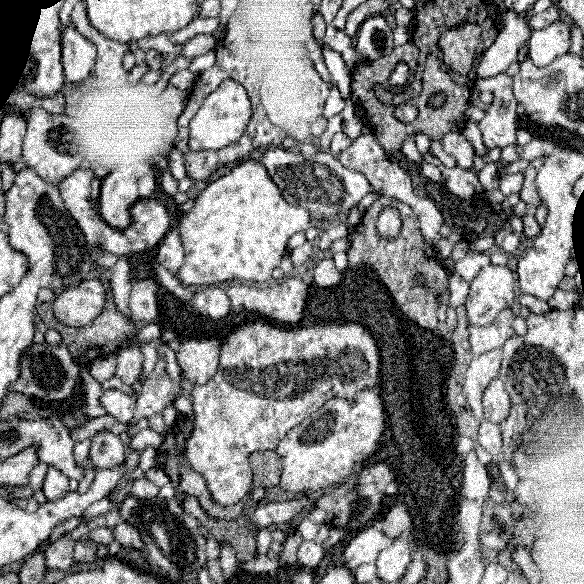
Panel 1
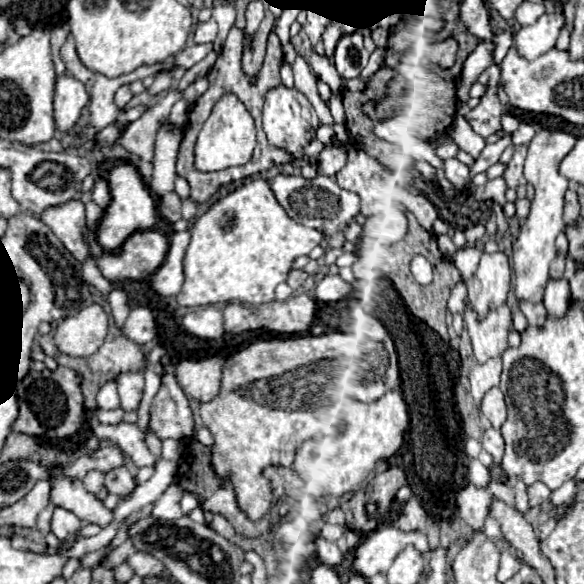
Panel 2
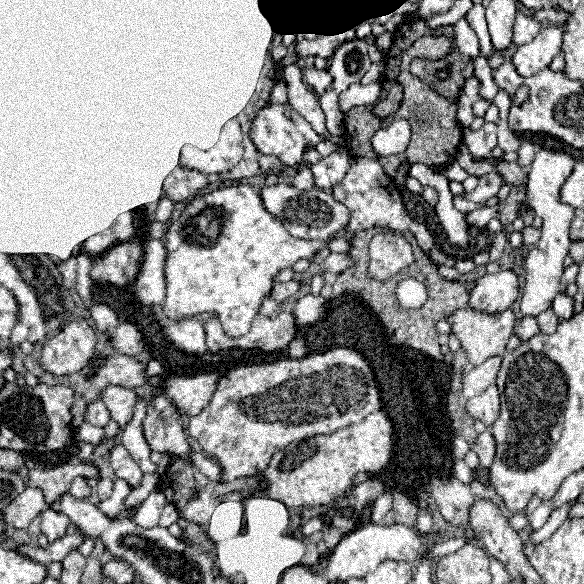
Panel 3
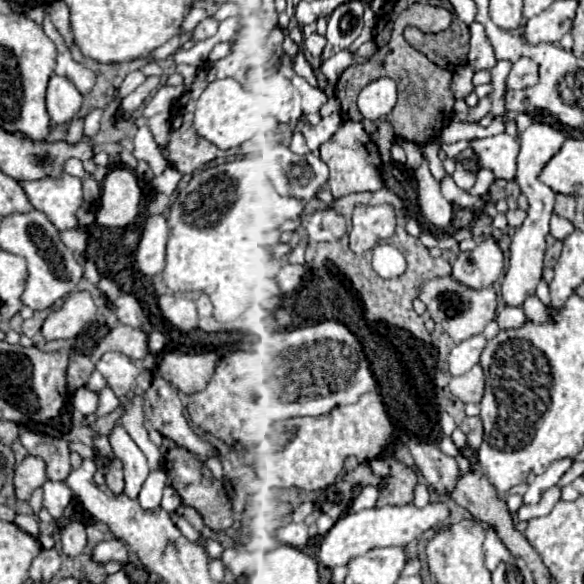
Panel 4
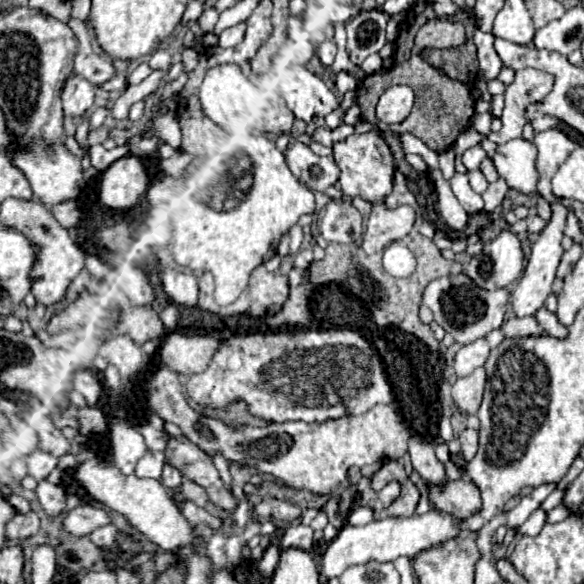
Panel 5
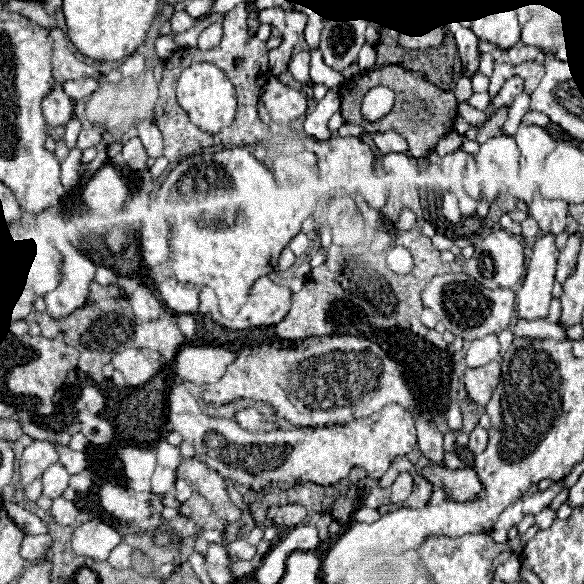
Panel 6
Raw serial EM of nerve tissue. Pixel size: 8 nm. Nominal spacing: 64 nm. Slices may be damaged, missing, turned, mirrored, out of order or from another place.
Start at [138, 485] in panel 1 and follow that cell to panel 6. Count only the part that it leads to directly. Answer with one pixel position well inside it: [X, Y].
[164, 480]

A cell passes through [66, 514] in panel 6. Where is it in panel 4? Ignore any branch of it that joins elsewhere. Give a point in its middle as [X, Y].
[74, 541]

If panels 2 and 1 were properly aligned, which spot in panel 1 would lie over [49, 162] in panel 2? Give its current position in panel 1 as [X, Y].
[59, 123]

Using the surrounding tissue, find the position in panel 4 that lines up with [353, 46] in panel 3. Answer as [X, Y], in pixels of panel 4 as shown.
[349, 8]

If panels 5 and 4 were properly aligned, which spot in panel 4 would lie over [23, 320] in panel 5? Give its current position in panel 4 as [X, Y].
[20, 329]

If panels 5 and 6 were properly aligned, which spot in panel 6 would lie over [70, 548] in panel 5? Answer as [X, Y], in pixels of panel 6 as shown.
[87, 569]

